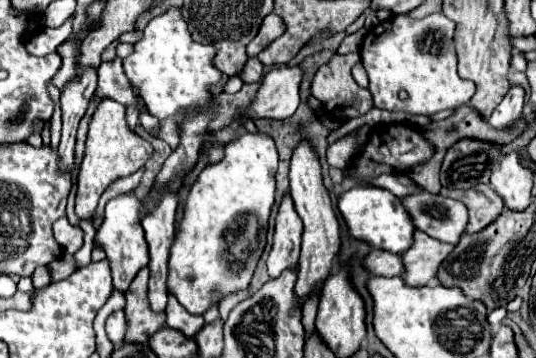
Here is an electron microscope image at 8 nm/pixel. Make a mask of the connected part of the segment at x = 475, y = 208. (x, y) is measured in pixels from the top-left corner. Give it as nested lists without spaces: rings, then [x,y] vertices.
[[[479,185],[467,191],[461,189],[441,189],[441,195],[461,201],[469,211],[469,223],[467,233],[479,233],[487,225],[491,225],[503,211],[503,201],[495,191],[491,191],[489,185]]]

